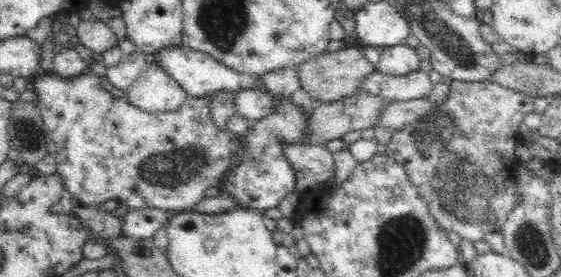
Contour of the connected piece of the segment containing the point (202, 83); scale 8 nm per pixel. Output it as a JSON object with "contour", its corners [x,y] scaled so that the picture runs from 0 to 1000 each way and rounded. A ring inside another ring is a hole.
{"contour":[[[324,159],[307,170],[294,170],[285,184],[264,202],[266,227],[289,242],[296,267],[303,271],[333,347],[365,350],[387,329],[431,329],[437,321],[456,321],[456,296],[463,271],[435,267],[421,253],[410,253],[403,235],[385,220],[378,202],[360,188],[346,184],[328,170]]]}

